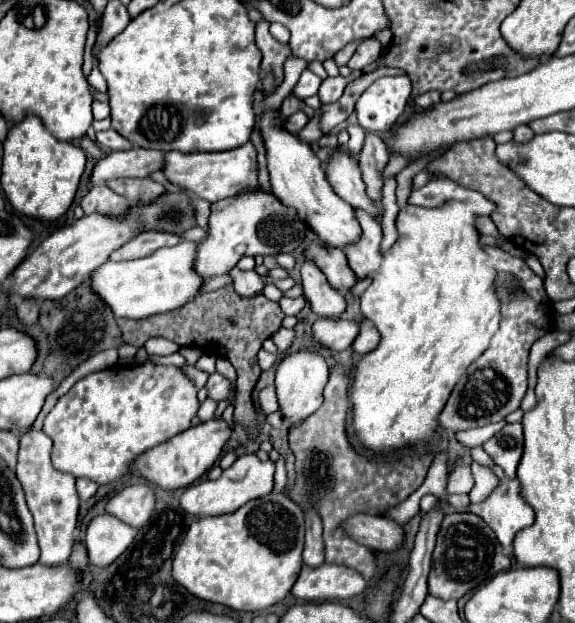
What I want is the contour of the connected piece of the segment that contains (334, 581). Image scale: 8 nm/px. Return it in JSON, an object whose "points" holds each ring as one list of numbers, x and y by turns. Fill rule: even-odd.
{"points":[[323,563,317,569,303,567,291,591,303,601,347,601,351,597,365,595,367,589,369,583,359,571,343,565]]}

